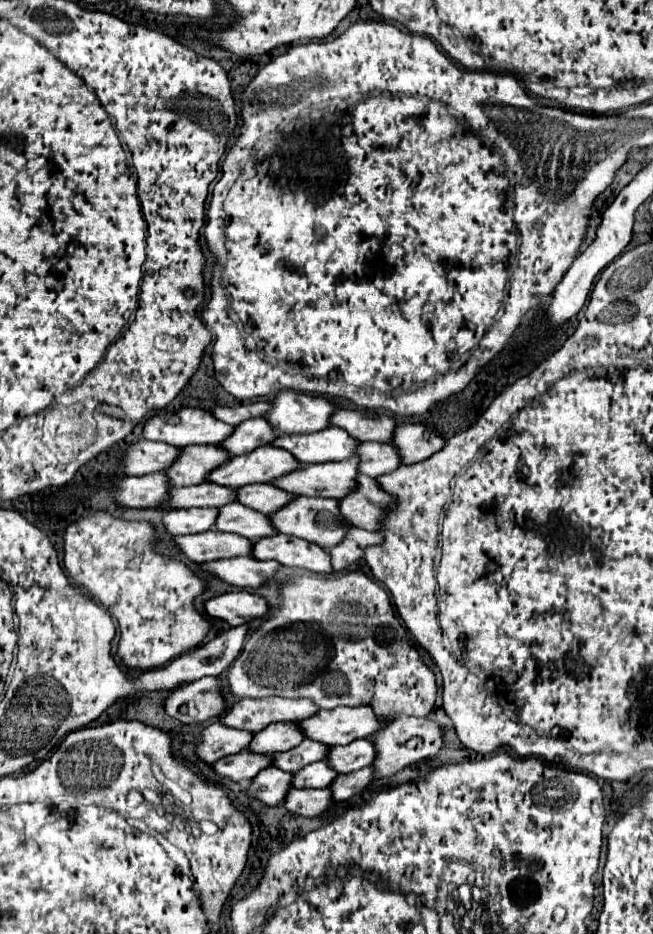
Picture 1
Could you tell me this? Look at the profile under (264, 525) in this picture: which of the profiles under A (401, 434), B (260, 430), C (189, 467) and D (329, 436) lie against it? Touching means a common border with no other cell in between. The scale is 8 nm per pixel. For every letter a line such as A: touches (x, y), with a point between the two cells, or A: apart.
A: apart
B: apart
C: apart
D: apart

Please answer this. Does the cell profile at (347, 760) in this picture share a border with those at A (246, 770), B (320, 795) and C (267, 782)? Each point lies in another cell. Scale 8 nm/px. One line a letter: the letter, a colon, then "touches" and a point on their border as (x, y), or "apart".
A: apart
B: apart
C: apart

